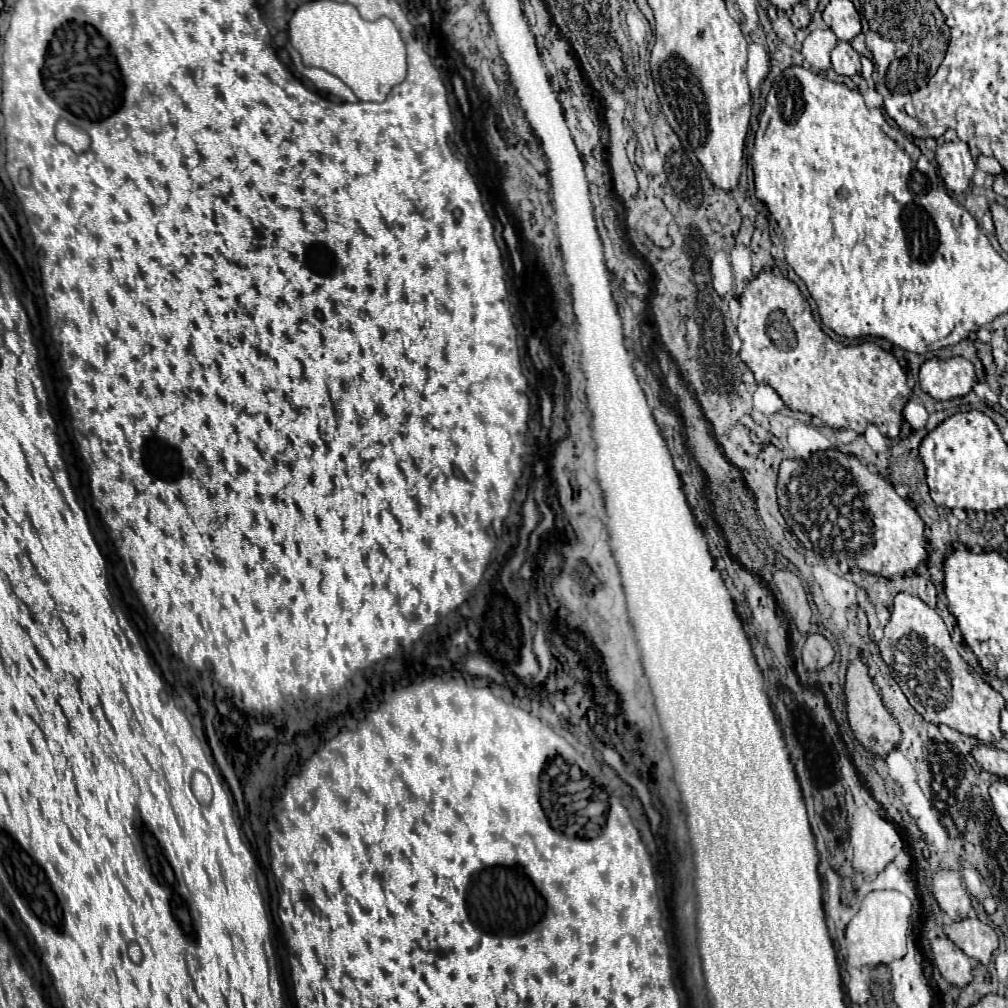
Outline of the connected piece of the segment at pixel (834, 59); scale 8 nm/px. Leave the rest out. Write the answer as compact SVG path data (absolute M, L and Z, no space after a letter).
M837 42L835 48L831 50L831 64L833 70L841 76L853 76L861 72L861 60L859 54L851 48L849 42Z

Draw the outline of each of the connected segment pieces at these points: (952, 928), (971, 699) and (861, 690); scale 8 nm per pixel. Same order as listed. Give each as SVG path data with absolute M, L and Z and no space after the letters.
M967 916L965 920L955 920L943 926L949 940L953 940L965 954L981 964L987 964L991 960L991 954L999 946L999 938L995 930L981 922L977 916Z
M899 592L893 598L891 618L883 628L879 652L909 704L927 722L947 724L949 728L973 736L983 744L995 744L1003 738L999 728L999 714L1005 706L1003 696L977 676L975 670L961 658L951 642L943 618L923 600L907 592Z
M855 658L849 664L847 682L845 682L845 698L847 698L847 718L849 718L853 736L863 744L865 750L873 752L879 758L885 758L901 742L901 728L897 720L885 710L879 692L873 690L873 680L861 658Z

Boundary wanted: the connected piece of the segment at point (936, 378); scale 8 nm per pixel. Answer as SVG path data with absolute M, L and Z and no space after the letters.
M963 356L929 358L919 368L921 390L935 400L951 400L971 392L975 384L975 368Z

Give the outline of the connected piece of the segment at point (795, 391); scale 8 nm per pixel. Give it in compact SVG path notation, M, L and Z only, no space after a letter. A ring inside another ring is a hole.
M761 270L753 280L749 280L745 292L739 298L739 308L739 358L749 366L759 384L769 384L785 400L787 408L819 416L831 428L853 428L857 434L863 434L867 424L875 424L883 436L899 436L901 408L907 404L911 388L907 388L907 376L893 354L885 352L873 342L861 342L853 346L831 340L815 322L811 308L801 296L799 288L785 276L777 276L773 272Z

